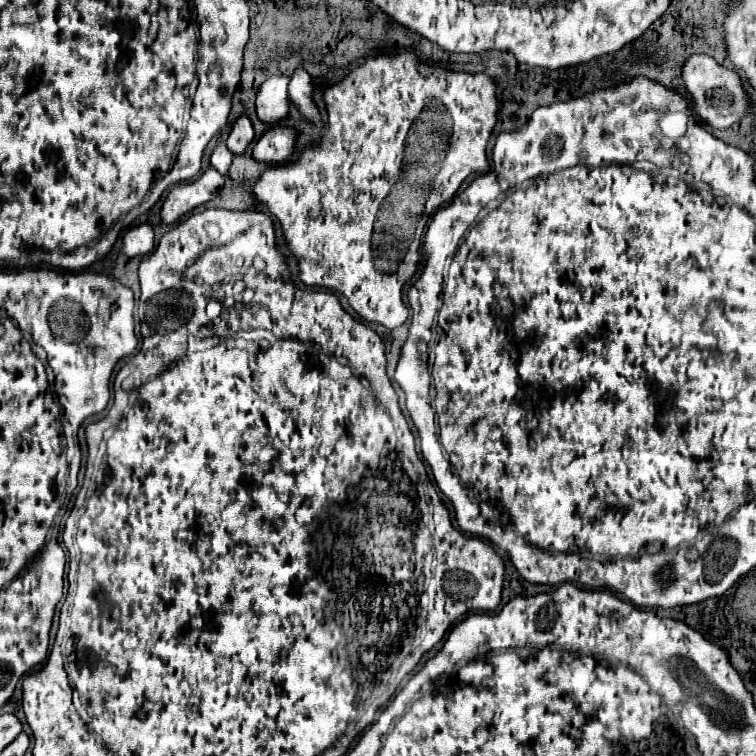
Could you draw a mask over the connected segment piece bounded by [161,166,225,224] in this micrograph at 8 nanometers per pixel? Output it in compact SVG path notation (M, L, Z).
M209 166L199 180L191 182L191 184L177 184L165 204L163 204L163 210L161 210L161 218L163 218L163 224L173 224L177 222L183 214L191 212L193 208L213 200L219 192L219 188L223 186L223 176L213 168Z

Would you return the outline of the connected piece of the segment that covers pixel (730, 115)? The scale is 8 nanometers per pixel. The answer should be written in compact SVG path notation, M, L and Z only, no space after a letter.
M691 54L685 58L683 68L681 68L681 78L685 84L685 92L691 100L691 108L695 114L711 128L729 128L733 122L741 120L743 114L749 114L749 100L747 94L743 92L739 76L729 70L719 66L711 56L707 54Z

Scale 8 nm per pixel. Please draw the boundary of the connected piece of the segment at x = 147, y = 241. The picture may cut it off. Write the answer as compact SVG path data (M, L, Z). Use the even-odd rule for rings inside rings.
M149 222L137 224L123 234L123 252L129 258L149 254L155 248L155 234Z

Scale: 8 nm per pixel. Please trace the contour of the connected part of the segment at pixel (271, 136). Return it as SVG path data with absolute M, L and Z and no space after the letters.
M273 126L253 144L253 158L259 162L285 162L295 150L295 132L287 126Z

